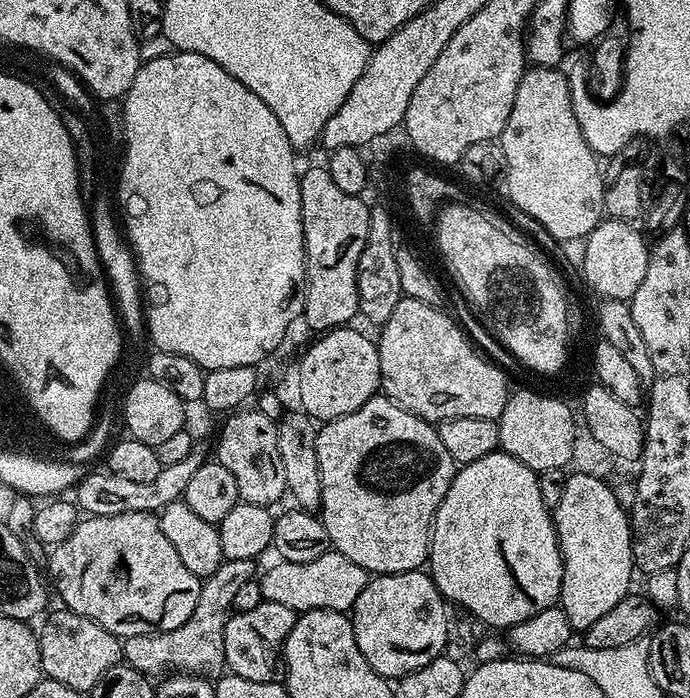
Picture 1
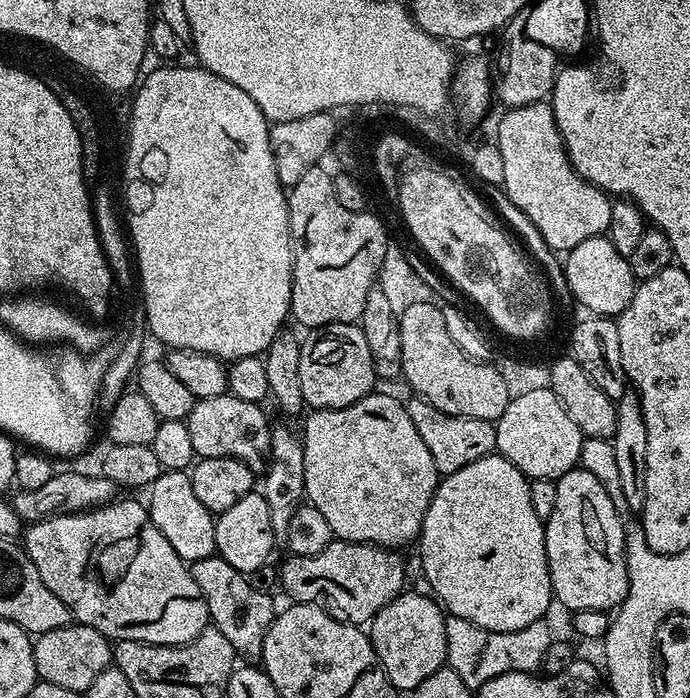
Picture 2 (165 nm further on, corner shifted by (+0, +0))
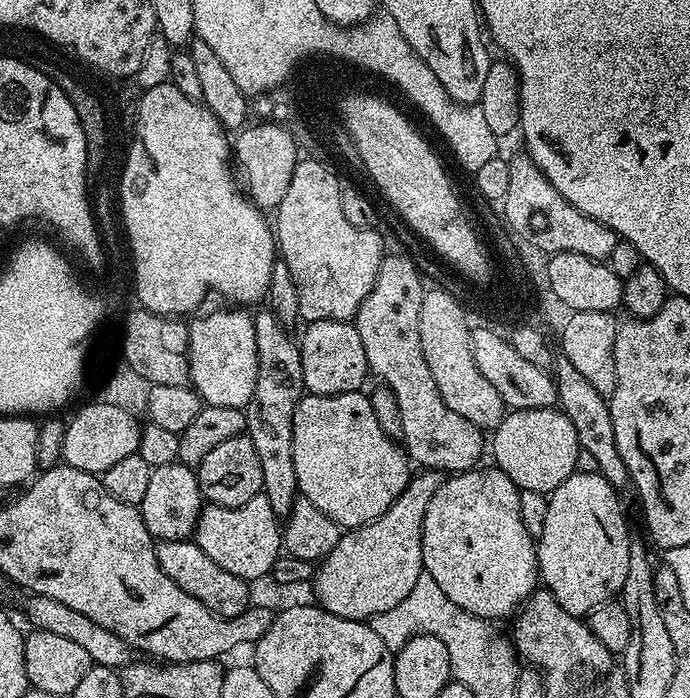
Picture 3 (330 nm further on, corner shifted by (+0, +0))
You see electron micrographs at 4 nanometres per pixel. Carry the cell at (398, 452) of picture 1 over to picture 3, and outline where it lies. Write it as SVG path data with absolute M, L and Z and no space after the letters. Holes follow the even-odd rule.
M363 391L337 396L304 394L294 410L293 452L299 495L318 506L326 518L344 530L361 528L386 514L386 510L390 510L392 503L406 490L410 479L410 461L403 447L389 438L382 426L378 426L374 406Z

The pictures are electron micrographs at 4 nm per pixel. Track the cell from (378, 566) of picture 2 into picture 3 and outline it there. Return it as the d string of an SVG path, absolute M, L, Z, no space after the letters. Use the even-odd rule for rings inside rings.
M424 470L421 476L413 475L408 481L406 490L374 522L364 524L361 528L353 528L345 531L340 537L338 546L323 560L319 561L316 572L316 581L312 588L316 591L315 603L324 611L342 617L343 620L371 621L373 617L386 614L402 602L414 590L414 582L418 582L420 573L424 571L424 559L422 558L422 534L424 533L424 519L426 518L426 506L430 506L430 498L440 488L442 476L439 472Z

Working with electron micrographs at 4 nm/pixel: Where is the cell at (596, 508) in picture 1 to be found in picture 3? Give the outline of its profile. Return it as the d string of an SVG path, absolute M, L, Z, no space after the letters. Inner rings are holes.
M579 471L573 472L570 478L566 478L566 482L562 482L562 486L558 486L548 496L548 509L546 510L546 526L542 530L542 534L535 541L536 545L536 566L538 569L539 579L544 584L547 591L558 602L558 606L562 606L562 610L566 610L571 616L587 617L588 613L593 608L597 608L599 604L607 604L615 601L619 597L620 591L624 588L626 582L626 570L630 566L630 546L632 540L628 536L628 524L624 521L624 508L620 505L621 497L618 495L615 488L610 486L610 482L599 472L582 473Z

